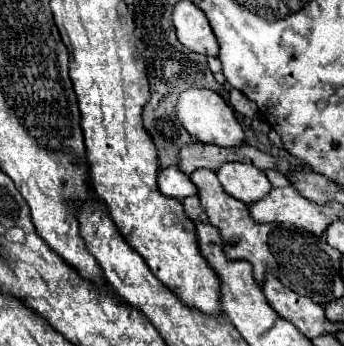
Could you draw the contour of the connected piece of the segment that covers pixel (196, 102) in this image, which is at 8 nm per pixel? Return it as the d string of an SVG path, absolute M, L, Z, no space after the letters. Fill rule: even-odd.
M190 87L190 89L182 91L180 97L178 97L176 113L178 113L178 121L182 121L182 127L196 141L212 143L212 145L220 145L220 147L238 147L238 145L242 145L244 131L242 131L240 123L236 121L234 111L226 105L226 101L216 91L202 89L202 87Z

